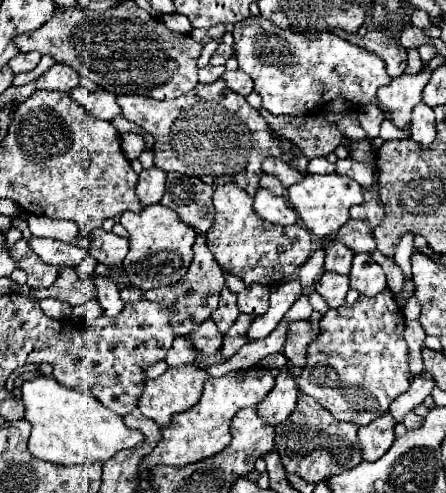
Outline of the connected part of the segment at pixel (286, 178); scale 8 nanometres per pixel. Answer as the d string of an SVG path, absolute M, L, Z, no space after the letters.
M266 158L264 164L262 164L262 170L276 176L284 184L284 188L290 188L292 184L296 184L296 182L300 182L304 178L296 168L288 166L286 162L282 162L278 158Z

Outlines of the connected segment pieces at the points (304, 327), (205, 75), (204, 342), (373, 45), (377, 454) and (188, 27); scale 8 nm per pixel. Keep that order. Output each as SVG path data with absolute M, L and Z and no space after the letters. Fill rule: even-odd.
M306 320L292 322L288 328L288 338L284 344L284 356L294 364L294 366L304 366L306 364L306 346L316 338L318 326L310 324Z
M208 64L208 66L204 66L203 68L199 69L199 82L203 84L210 84L216 81L218 78L222 77L224 71L226 71L224 66L210 66L210 64ZM221 71L223 72L221 73Z
M204 320L204 324L198 324L198 328L196 328L196 332L192 332L192 336L184 336L184 338L188 338L204 354L216 354L222 346L222 334L218 332L218 328L212 320Z
M334 30L338 36L344 36L344 40L370 50L372 54L376 54L378 58L382 58L386 62L386 70L390 78L396 78L400 74L404 74L404 64L406 64L406 48L400 46L394 38L382 34L382 32L368 32L364 36L360 34L344 34L342 30Z
M384 414L384 416L376 418L372 424L358 428L362 462L372 462L372 460L382 458L382 454L394 442L394 426L396 426L396 422L392 420L392 416Z
M179 13L174 15L162 15L160 16L162 23L169 29L178 33L189 33L192 30L192 25L189 19Z

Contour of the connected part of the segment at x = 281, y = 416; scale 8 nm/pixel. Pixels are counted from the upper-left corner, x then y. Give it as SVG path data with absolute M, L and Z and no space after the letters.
M282 372L276 376L272 392L256 406L258 416L270 426L278 426L294 412L296 398L298 386L294 384L294 378L288 372Z

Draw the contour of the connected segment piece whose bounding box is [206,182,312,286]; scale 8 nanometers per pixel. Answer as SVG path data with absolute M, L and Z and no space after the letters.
M228 182L224 186L216 186L212 200L216 218L206 232L208 248L214 252L222 270L230 270L236 276L242 276L246 284L258 282L272 286L282 278L292 276L296 268L302 266L312 254L310 232L304 226L274 226L260 220L260 216L256 216L252 208L252 198L244 190L240 190L238 184Z

